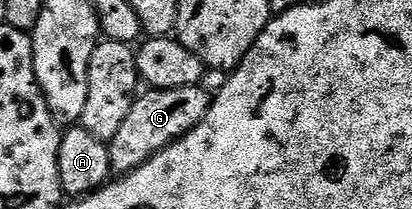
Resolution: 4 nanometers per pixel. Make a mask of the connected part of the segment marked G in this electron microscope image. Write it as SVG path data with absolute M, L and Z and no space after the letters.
M200 85L174 89L149 89L142 92L134 100L131 115L123 119L119 135L115 135L115 139L108 142L112 172L117 175L130 173L156 153L162 153L166 147L186 137L205 118L210 104L210 90L203 89Z

